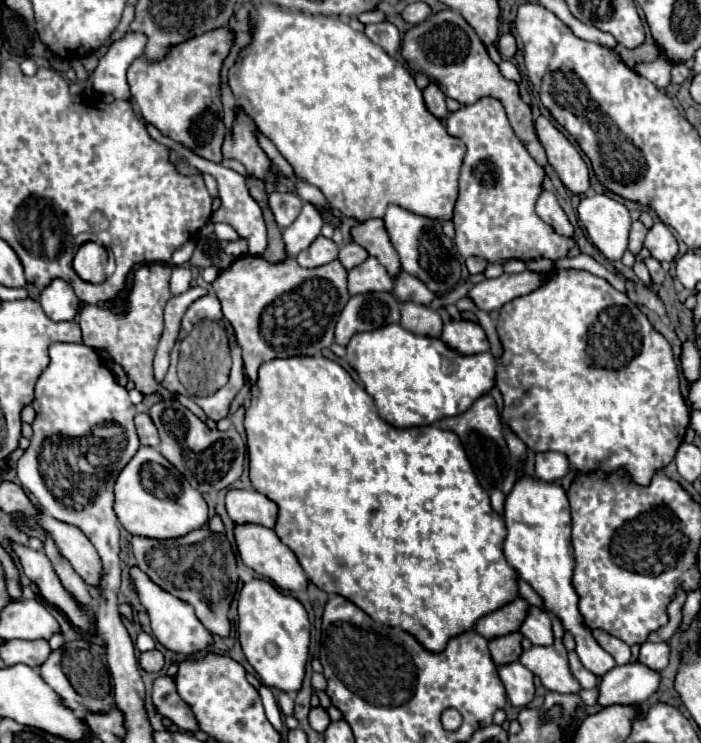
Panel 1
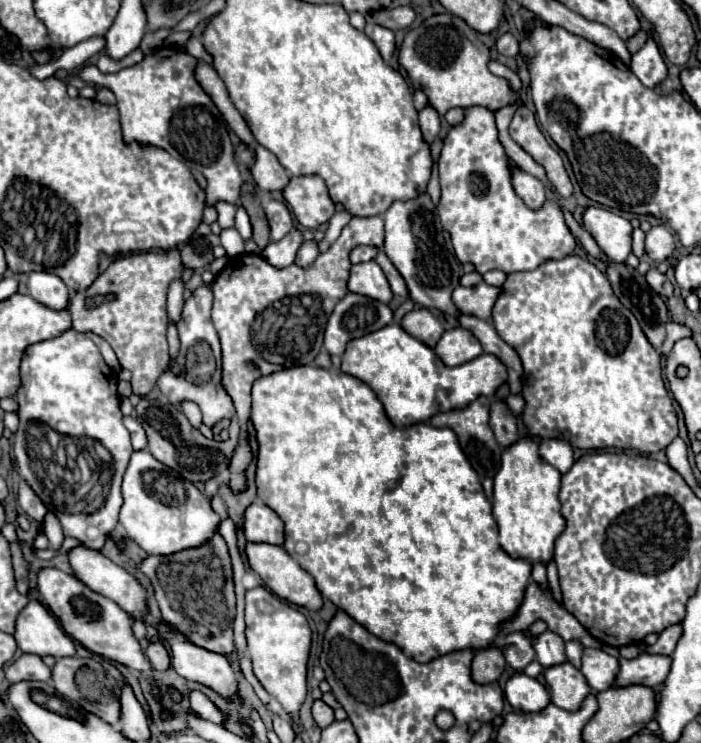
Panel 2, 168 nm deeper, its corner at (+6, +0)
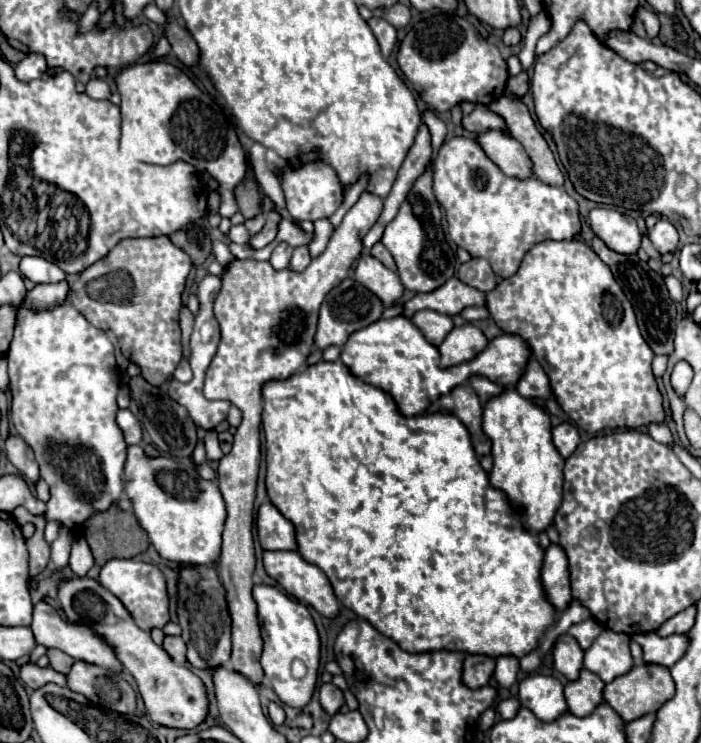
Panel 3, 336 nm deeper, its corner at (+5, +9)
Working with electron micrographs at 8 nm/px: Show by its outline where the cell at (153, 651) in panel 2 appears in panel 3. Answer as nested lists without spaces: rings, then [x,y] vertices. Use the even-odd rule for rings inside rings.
[[[166,636],[162,648],[172,656],[174,662],[178,664],[186,664],[186,644],[180,636]]]

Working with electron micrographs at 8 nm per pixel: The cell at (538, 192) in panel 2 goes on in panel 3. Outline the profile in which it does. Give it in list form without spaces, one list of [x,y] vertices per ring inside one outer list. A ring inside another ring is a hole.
[[[484,130],[478,132],[474,140],[506,176],[514,176],[514,178],[532,176],[532,162],[528,154],[524,154],[520,142],[516,142],[504,130]]]

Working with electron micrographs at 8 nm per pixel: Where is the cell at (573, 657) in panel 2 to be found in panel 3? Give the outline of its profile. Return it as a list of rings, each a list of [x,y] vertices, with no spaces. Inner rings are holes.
[[[594,618],[584,620],[584,622],[580,622],[580,624],[574,624],[574,626],[568,630],[568,634],[574,636],[584,650],[588,650],[588,648],[592,646],[592,642],[598,638],[600,632],[602,632],[602,626],[600,626],[598,620],[594,620]]]

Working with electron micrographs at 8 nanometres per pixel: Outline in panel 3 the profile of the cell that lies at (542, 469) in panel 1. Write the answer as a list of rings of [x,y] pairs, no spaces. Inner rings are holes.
[[[562,422],[558,424],[554,430],[552,430],[552,436],[554,436],[554,444],[558,448],[558,452],[568,458],[576,446],[580,444],[580,434],[578,434],[578,428],[570,422]]]

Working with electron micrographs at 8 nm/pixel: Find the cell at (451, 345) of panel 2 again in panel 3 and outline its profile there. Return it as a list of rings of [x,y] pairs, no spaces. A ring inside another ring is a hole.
[[[472,324],[456,326],[438,348],[442,356],[440,368],[450,368],[450,366],[470,362],[486,348],[486,344],[488,344],[486,336],[476,326]]]

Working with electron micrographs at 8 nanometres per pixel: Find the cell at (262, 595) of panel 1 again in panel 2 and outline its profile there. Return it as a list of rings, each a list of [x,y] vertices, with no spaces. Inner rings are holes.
[[[255,587],[245,593],[245,637],[253,663],[253,675],[275,697],[285,713],[293,719],[307,695],[307,659],[311,645],[311,629],[305,615],[293,609],[287,601],[279,599],[265,587]]]

